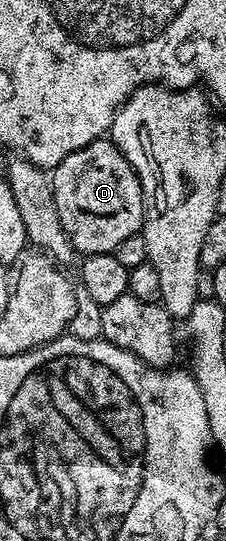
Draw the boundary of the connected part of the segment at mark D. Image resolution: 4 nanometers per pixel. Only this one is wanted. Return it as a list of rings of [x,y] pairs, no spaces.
[[[102,139],[67,155],[52,170],[53,194],[63,231],[78,254],[112,253],[123,239],[145,228],[145,192],[136,171],[114,145]]]

